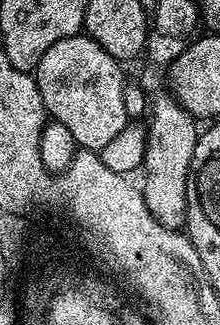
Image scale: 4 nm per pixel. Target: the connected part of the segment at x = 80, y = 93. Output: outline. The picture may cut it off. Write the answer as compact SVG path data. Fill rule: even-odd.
M85 34L56 42L40 58L36 69L40 98L47 113L68 128L79 149L101 150L128 125L124 110L128 80L122 77L122 68L104 46Z

